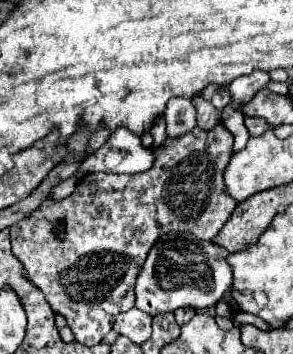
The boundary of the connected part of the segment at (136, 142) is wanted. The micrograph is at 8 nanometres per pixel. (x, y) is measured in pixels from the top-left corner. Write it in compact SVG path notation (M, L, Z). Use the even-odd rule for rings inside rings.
M119 127L107 143L97 149L95 153L87 155L79 171L81 173L143 173L149 171L155 163L155 155L151 149L145 149L141 145L141 139L127 131L125 127Z

